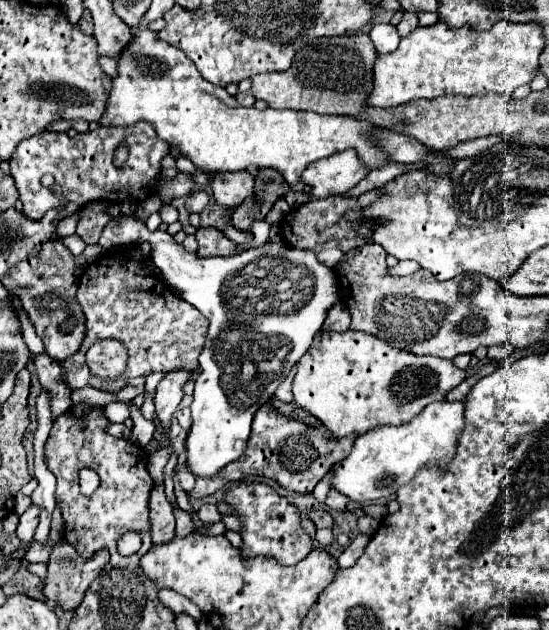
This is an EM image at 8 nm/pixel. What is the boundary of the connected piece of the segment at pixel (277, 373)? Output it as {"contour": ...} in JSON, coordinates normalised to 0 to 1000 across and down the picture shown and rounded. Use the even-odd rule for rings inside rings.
{"contour":[[[242,343],[202,349],[180,378],[180,387],[191,397],[228,394],[228,390],[235,394],[257,384],[275,384],[275,413],[282,419],[286,435],[308,454],[315,454],[333,476],[352,483],[381,508],[377,543],[370,559],[362,562],[366,597],[355,603],[355,622],[348,641],[352,676],[337,698],[337,711],[341,711],[337,740],[355,759],[384,759],[399,752],[406,740],[435,730],[446,721],[461,657],[494,635],[501,616],[530,590],[530,581],[566,549],[570,533],[588,517],[596,492],[617,476],[617,448],[607,429],[599,429],[596,422],[574,413],[570,400],[537,397],[512,384],[508,387],[486,384],[472,394],[454,394],[428,406],[366,410],[359,403],[341,400],[330,387],[315,384],[315,378],[304,368],[293,365],[271,368],[264,352],[253,352]],[[519,444],[526,448],[526,457],[512,460],[512,448]]]}

